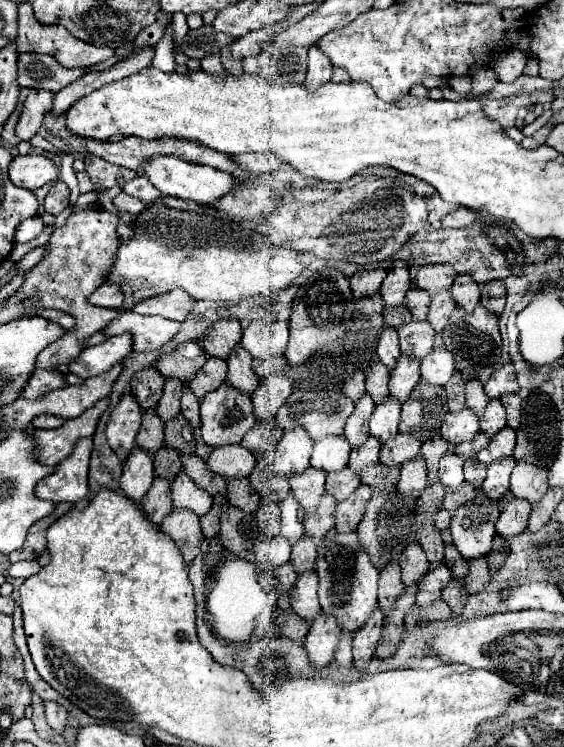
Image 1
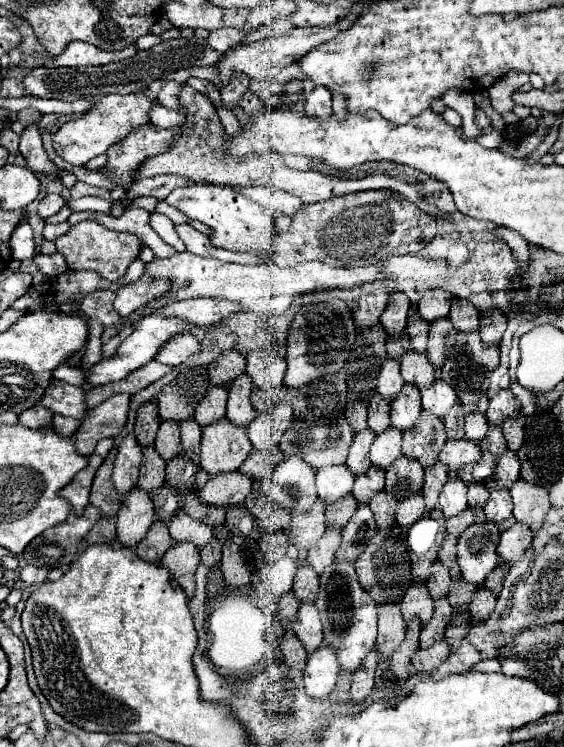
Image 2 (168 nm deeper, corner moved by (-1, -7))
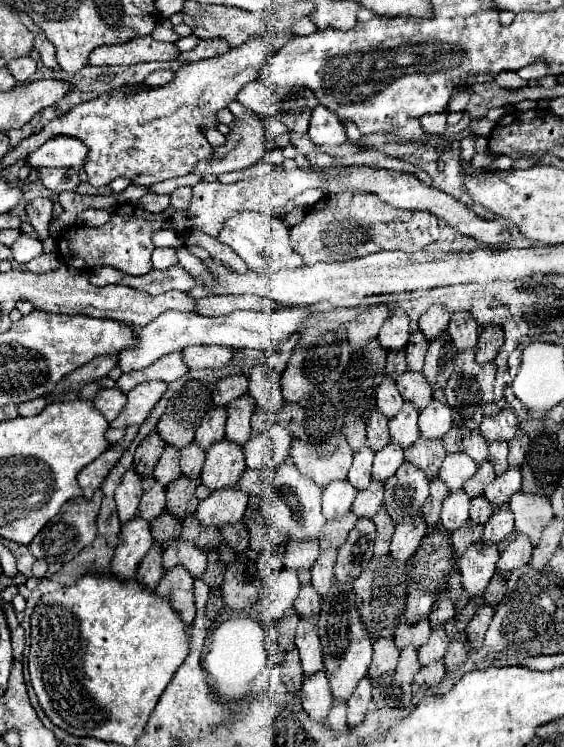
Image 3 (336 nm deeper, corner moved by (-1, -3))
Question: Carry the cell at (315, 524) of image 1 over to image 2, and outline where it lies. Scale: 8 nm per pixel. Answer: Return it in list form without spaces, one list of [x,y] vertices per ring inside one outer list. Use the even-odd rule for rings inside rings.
[[[327,528],[321,540],[317,540],[317,544],[307,552],[307,562],[315,568],[317,574],[321,574],[335,560],[339,544],[341,544],[341,532],[337,528]]]

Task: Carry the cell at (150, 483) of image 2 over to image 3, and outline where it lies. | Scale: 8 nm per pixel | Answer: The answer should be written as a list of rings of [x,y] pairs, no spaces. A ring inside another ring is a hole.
[[[143,478],[143,490],[139,518],[151,522],[165,510],[165,488],[161,488],[153,478]]]

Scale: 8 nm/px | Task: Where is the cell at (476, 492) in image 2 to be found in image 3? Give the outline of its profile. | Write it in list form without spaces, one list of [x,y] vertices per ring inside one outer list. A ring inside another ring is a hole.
[[[483,496],[477,498],[477,500],[471,500],[471,520],[473,520],[473,524],[485,524],[491,514],[493,514],[493,506]]]

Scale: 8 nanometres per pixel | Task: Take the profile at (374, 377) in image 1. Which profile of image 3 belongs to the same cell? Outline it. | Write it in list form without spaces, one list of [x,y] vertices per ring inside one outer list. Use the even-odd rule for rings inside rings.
[[[373,412],[367,424],[367,446],[373,448],[373,452],[383,450],[389,444],[389,428],[387,428],[385,416],[381,416],[381,412]]]

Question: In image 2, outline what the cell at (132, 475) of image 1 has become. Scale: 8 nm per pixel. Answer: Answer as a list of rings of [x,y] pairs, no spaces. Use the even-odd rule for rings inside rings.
[[[135,486],[121,504],[117,514],[117,540],[125,546],[135,548],[139,540],[145,536],[145,530],[155,520],[155,508],[149,492]]]

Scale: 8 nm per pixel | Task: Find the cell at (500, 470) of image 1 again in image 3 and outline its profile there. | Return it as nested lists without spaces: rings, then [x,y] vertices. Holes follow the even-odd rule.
[[[501,506],[497,508],[489,522],[485,524],[485,534],[483,540],[493,542],[493,544],[501,544],[505,542],[509,536],[513,534],[513,512],[509,512],[509,506]]]

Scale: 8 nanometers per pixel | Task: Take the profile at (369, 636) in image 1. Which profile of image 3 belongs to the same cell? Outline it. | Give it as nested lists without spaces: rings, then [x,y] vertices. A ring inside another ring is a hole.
[[[365,676],[357,690],[353,692],[353,696],[347,700],[347,726],[349,728],[359,726],[365,720],[369,706],[371,706],[371,680],[369,676]]]

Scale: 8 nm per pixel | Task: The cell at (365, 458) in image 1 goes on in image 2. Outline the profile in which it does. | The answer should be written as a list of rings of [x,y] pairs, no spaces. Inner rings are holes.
[[[373,464],[365,474],[355,476],[355,486],[353,486],[353,492],[351,494],[359,502],[369,502],[373,498],[373,494],[383,488],[383,484],[385,484],[385,470],[383,468],[377,468]]]

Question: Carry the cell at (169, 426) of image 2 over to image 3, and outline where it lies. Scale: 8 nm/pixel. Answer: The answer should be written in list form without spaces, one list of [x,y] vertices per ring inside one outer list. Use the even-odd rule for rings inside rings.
[[[165,446],[165,452],[155,468],[155,474],[153,478],[163,484],[163,486],[169,486],[173,480],[177,480],[181,476],[181,470],[179,470],[179,450],[175,448],[169,448]]]

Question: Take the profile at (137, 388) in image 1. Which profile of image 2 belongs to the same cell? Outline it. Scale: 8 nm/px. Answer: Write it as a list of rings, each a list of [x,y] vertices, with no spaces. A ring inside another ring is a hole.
[[[145,402],[139,406],[135,420],[135,438],[139,440],[141,446],[153,446],[159,422],[161,418],[155,402]]]

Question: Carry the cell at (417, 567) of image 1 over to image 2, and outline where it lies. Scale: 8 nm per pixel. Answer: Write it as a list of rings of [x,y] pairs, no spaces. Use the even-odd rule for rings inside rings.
[[[411,582],[403,600],[401,600],[401,610],[403,610],[403,618],[405,622],[413,620],[413,616],[417,616],[421,620],[421,624],[429,622],[429,616],[433,616],[433,598],[429,594],[429,590],[425,588],[423,582]]]

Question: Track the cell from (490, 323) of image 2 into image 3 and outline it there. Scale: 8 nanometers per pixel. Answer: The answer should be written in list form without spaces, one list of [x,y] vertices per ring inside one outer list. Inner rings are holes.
[[[497,326],[483,328],[483,330],[481,330],[481,336],[479,336],[477,350],[475,350],[477,362],[479,362],[479,364],[493,362],[501,346],[503,346],[503,332],[501,332],[501,328],[497,328]]]

